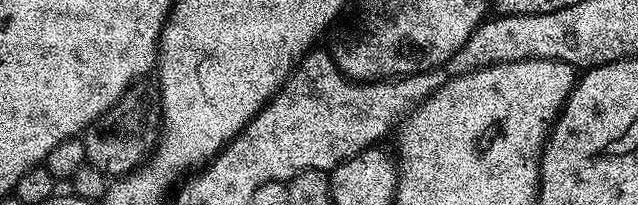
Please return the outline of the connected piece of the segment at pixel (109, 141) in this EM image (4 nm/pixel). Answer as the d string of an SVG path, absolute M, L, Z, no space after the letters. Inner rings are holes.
M125 94L116 104L115 114L120 114L117 119L105 118L99 125L89 127L82 136L88 163L107 177L124 177L135 172L156 151L162 135L161 104L148 95L132 94Z

